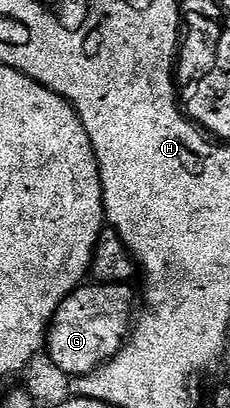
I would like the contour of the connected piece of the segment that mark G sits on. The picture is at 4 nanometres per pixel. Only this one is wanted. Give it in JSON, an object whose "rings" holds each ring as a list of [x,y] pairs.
{"rings":[[[84,283],[82,286],[70,292],[61,302],[57,314],[51,319],[51,327],[47,333],[47,346],[45,356],[58,369],[63,370],[70,378],[88,376],[90,372],[108,364],[115,355],[123,349],[127,343],[133,327],[133,317],[136,315],[135,300],[137,304],[137,292],[131,284],[96,284]]]}

